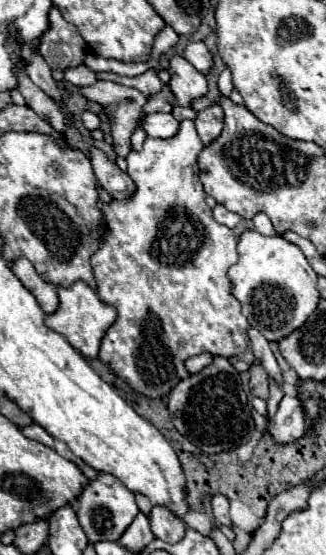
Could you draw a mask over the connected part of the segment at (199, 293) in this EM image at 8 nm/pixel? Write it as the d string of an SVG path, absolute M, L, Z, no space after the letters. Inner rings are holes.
M183 121L179 133L171 139L149 137L143 151L131 151L127 155L127 173L135 181L137 191L127 201L99 203L107 233L101 249L91 257L91 267L101 301L117 311L117 321L103 337L99 359L137 395L147 399L165 399L181 379L187 379L189 371L185 369L185 361L191 355L209 351L219 357L233 357L247 349L249 321L241 315L241 303L233 299L227 277L227 269L237 263L237 237L229 227L213 219L205 203L205 191L197 171L201 151L203 143L193 121Z

